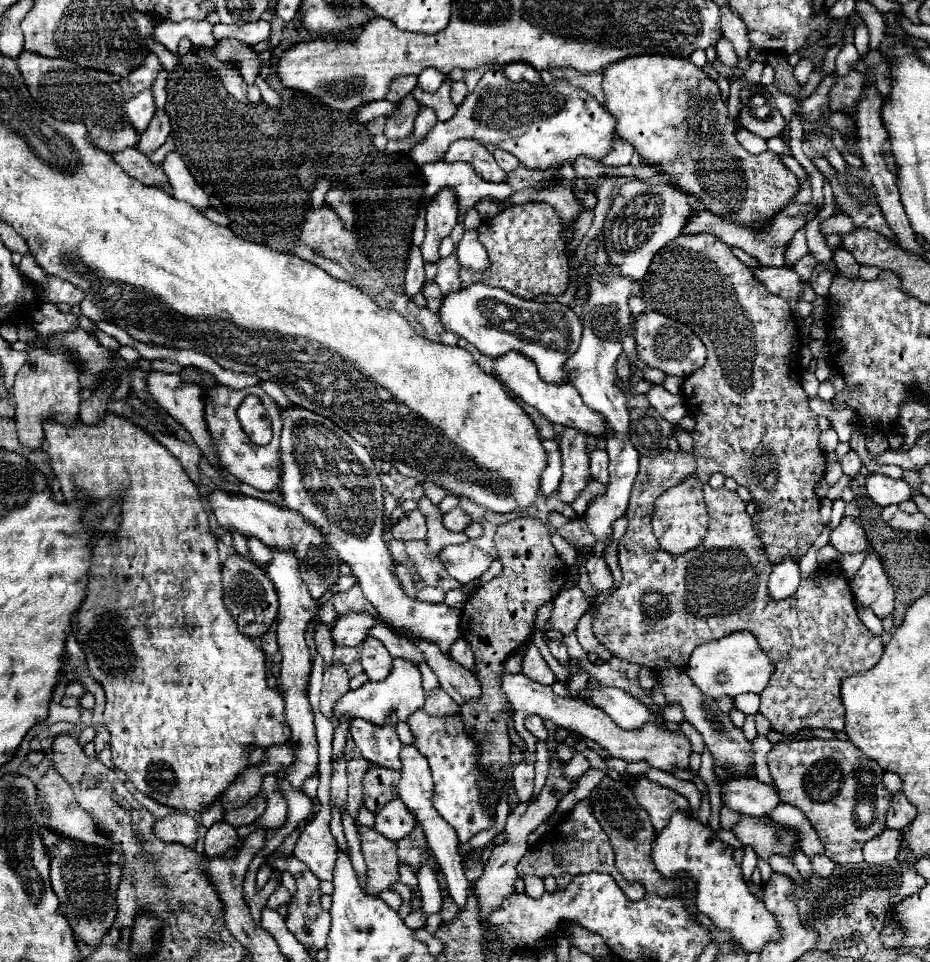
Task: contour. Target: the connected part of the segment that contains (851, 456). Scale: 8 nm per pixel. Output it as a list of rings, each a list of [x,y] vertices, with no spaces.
[[[849,451],[845,457],[841,457],[841,469],[845,475],[849,477],[855,477],[859,473],[859,467],[861,467],[861,459],[859,455],[855,455],[855,451]]]

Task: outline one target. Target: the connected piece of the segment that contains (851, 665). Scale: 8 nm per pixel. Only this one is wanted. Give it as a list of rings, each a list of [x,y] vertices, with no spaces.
[[[663,449],[661,455],[655,455],[655,457],[639,457],[639,475],[635,479],[635,487],[631,491],[631,501],[629,501],[629,509],[627,509],[627,519],[629,519],[629,527],[625,531],[625,535],[617,541],[617,557],[619,557],[619,567],[623,571],[623,581],[619,585],[619,589],[609,595],[601,607],[597,609],[595,613],[595,619],[593,619],[593,633],[595,637],[619,659],[627,661],[627,663],[635,663],[635,665],[643,665],[643,667],[649,667],[649,669],[659,669],[661,665],[665,665],[667,661],[673,661],[675,665],[679,667],[685,667],[689,657],[691,657],[691,651],[697,647],[697,645],[703,645],[707,641],[713,641],[713,639],[719,639],[723,635],[729,635],[729,633],[735,633],[735,631],[751,631],[757,639],[759,639],[759,645],[761,649],[769,655],[769,659],[773,659],[773,665],[775,665],[775,673],[773,677],[769,679],[769,685],[765,687],[765,691],[761,693],[761,707],[759,707],[759,713],[763,713],[769,721],[771,721],[771,727],[783,735],[791,735],[803,727],[819,727],[819,729],[831,729],[831,731],[843,731],[843,703],[841,703],[841,679],[849,677],[849,675],[855,675],[855,673],[861,673],[861,671],[867,671],[871,669],[883,655],[883,643],[881,643],[881,637],[873,635],[859,619],[857,615],[857,607],[855,607],[855,601],[853,601],[853,595],[851,595],[851,589],[849,589],[849,583],[843,575],[837,575],[837,573],[831,573],[827,569],[817,569],[809,579],[801,579],[801,585],[799,589],[795,591],[793,597],[785,599],[785,601],[773,601],[767,593],[767,579],[769,579],[769,573],[771,573],[771,565],[769,565],[769,559],[763,551],[763,543],[761,539],[755,535],[753,531],[753,525],[751,525],[751,517],[747,515],[745,511],[745,503],[739,499],[739,495],[735,491],[729,491],[725,487],[721,489],[713,489],[709,485],[703,485],[703,493],[705,493],[705,505],[707,505],[707,513],[709,513],[709,529],[707,529],[707,537],[705,541],[697,547],[697,549],[689,549],[689,553],[681,553],[677,557],[673,557],[673,553],[665,553],[665,549],[661,549],[661,545],[657,545],[657,537],[653,535],[653,527],[651,527],[651,515],[653,515],[653,503],[655,499],[665,491],[669,489],[671,485],[677,485],[679,481],[683,481],[687,475],[692,475],[695,472],[696,463],[692,453],[687,451],[671,451],[671,449]]]

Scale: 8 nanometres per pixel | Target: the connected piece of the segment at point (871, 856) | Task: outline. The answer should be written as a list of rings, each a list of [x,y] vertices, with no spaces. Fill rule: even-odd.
[[[885,829],[881,835],[873,837],[869,841],[869,845],[863,847],[863,855],[869,863],[885,863],[897,857],[899,845],[901,845],[903,833],[901,831],[893,831],[893,829]]]

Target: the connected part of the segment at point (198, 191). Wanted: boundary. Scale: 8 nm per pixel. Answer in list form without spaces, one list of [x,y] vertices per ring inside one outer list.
[[[169,151],[165,155],[163,161],[163,171],[169,179],[171,185],[171,195],[175,199],[183,199],[189,201],[193,207],[203,209],[209,207],[209,199],[205,195],[205,191],[199,187],[199,183],[193,179],[193,175],[189,173],[189,169],[185,167],[181,155],[177,151]]]

